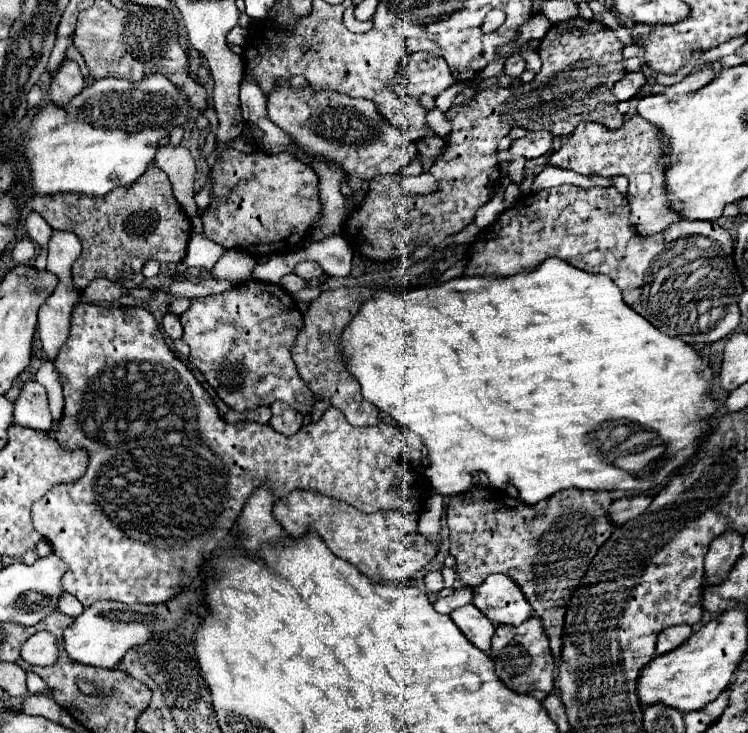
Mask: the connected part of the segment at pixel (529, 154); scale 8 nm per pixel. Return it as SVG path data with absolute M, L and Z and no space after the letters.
M547 130L541 132L527 132L525 138L519 138L511 146L511 154L519 154L525 160L533 160L539 156L545 156L547 152L553 150L553 136Z

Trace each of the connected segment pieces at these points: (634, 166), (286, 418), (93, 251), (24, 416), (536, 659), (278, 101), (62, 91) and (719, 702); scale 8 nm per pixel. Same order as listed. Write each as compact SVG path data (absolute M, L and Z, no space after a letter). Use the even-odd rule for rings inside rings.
M633 116L619 130L609 130L595 122L581 122L565 144L547 160L549 166L573 170L583 176L625 176L629 180L629 222L639 236L653 236L669 228L679 216L665 204L665 176L663 176L665 144L653 124L641 116Z
M275 402L275 404L271 404L269 426L275 428L279 434L291 436L303 426L303 416L297 410L293 410L291 406L287 406L285 402Z
M151 166L145 176L141 176L135 184L115 188L103 198L79 198L79 194L39 194L27 202L33 212L39 212L45 222L53 230L67 230L79 236L83 244L81 256L73 264L73 286L77 290L85 290L87 284L95 278L109 278L109 280L133 280L143 284L145 276L141 274L143 264L147 260L157 262L181 262L187 254L187 240L191 238L191 220L183 212L181 204L175 200L171 192L171 182L165 172L157 166Z
M35 380L25 382L19 398L15 400L13 422L19 426L35 428L35 430L49 430L51 420L53 418L49 412L47 390Z
M529 618L521 626L497 626L489 656L495 660L495 672L507 688L519 694L529 694L533 690L543 690L547 694L553 692L555 658L549 650L549 640L539 618Z
M275 86L267 98L267 116L275 126L293 134L305 152L327 156L341 164L347 174L355 174L361 180L371 180L379 174L395 174L417 156L415 144L407 142L399 128L383 120L371 100L349 98L339 92L331 92L329 98L327 90L311 92L309 86Z
M65 60L63 66L59 68L59 72L51 80L49 94L57 106L65 108L65 104L69 104L69 100L75 98L85 86L87 86L87 82L85 82L79 66L75 62Z
M723 692L717 700L713 700L711 704L707 704L701 712L709 714L709 716L721 716L723 714L723 708L727 706L727 692Z

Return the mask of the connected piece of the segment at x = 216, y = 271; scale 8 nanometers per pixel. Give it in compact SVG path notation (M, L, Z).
M225 250L225 254L217 260L215 268L207 270L215 280L227 280L231 284L241 284L251 280L251 272L255 268L255 258L247 252Z

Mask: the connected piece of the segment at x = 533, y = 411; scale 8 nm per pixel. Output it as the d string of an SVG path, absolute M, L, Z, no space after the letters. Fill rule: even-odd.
M547 258L533 272L523 272L513 278L499 278L499 280L481 278L481 276L455 278L445 284L415 288L411 290L411 294L405 294L405 292L395 294L393 290L379 290L373 300L361 306L359 314L345 328L341 340L343 340L343 356L347 358L347 368L361 384L363 398L373 402L379 410L397 418L405 428L413 430L423 438L423 444L427 446L431 456L431 462L425 470L425 480L437 494L443 494L443 496L455 496L455 494L467 492L469 488L467 478L471 476L471 472L477 472L477 470L489 476L489 482L493 488L503 488L505 484L513 484L519 490L519 498L529 506L541 500L547 500L555 492L565 488L647 492L663 486L665 480L671 480L673 476L679 474L677 470L679 470L681 450L693 446L697 440L699 444L707 440L707 436L711 434L711 426L707 420L717 412L717 404L709 396L709 384L715 374L709 358L699 356L695 346L659 332L643 316L631 310L623 302L619 288L613 284L609 276L577 270L559 258ZM607 418L625 418L655 430L667 446L665 456L661 458L661 466L669 462L669 472L625 472L613 464L607 464L601 452L593 446L589 438L589 434L595 428L599 428Z

